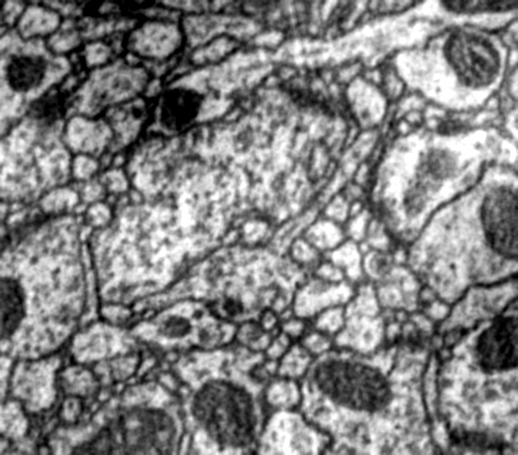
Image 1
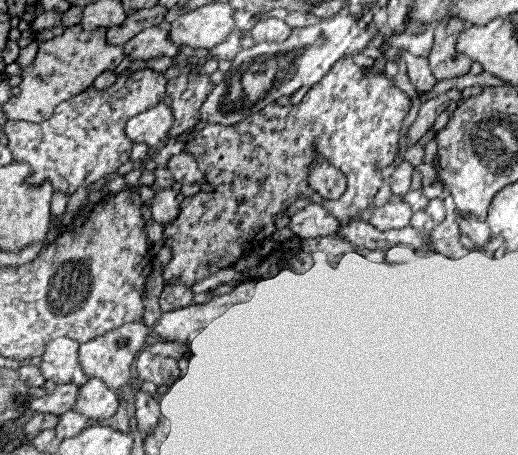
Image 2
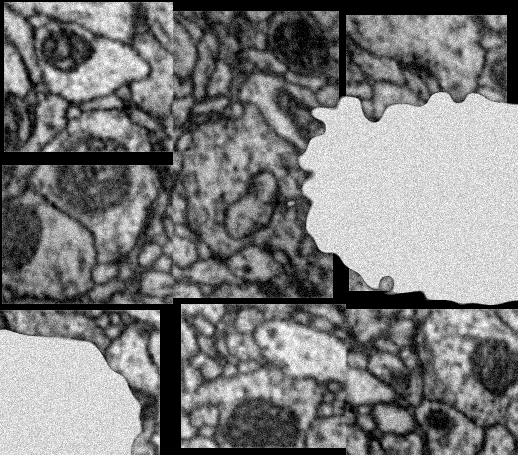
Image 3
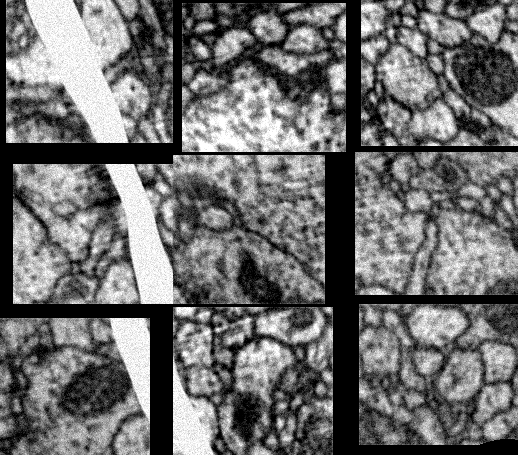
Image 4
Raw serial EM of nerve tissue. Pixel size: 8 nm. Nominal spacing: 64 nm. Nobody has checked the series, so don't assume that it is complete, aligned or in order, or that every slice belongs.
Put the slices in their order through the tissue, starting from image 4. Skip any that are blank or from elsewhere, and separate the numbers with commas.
4, 1, 2, 3

